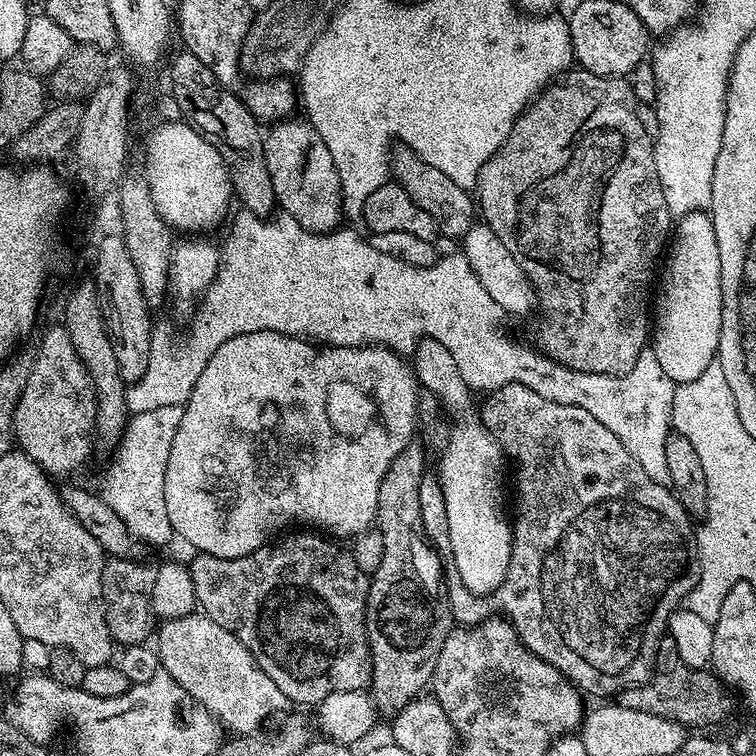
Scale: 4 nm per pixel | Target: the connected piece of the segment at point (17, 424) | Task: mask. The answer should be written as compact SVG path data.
M62 326L52 328L40 340L36 356L31 357L32 368L26 378L26 386L16 399L12 419L12 435L19 451L26 453L44 472L59 478L63 472L72 472L92 452L96 430L96 391L90 374L70 342L70 334Z

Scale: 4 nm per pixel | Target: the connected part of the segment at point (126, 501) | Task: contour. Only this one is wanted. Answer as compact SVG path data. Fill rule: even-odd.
M153 413L131 414L121 435L116 457L104 476L102 495L110 510L122 518L129 532L147 544L168 544L174 540L166 514L166 462L170 462L170 439L152 440Z

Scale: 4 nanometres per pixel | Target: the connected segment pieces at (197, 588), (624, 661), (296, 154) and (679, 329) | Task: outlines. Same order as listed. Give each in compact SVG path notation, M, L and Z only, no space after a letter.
M312 530L296 531L300 532L285 540L277 539L271 547L254 550L246 557L246 564L238 558L227 560L214 558L214 554L196 552L188 569L199 611L218 622L222 630L230 630L230 634L250 650L257 666L274 678L274 686L278 686L293 705L319 706L330 694L358 692L372 683L372 655L366 634L370 576L358 570L351 551L344 549L343 552L338 545L331 544L336 542L327 535Z
M521 384L502 386L487 393L485 400L488 401L485 402L484 408L482 404L484 424L504 449L507 459L511 463L513 460L520 467L516 472L516 512L514 508L514 519L511 521L512 557L506 578L496 589L490 603L500 611L497 613L503 614L510 621L516 633L520 635L520 641L533 654L550 662L550 666L558 669L565 680L575 684L581 693L589 692L592 696L612 698L628 688L645 684L652 679L657 667L656 651L659 648L661 651L662 641L668 631L668 619L685 603L699 580L700 558L696 549L694 524L688 512L676 501L671 487L667 483L659 484L654 478L650 478L638 459L622 446L622 442L610 430L606 430L606 426L602 426L602 422L598 422L594 414L582 410L582 406L564 406L561 403L550 402Z
M289 118L271 125L264 132L264 158L266 170L270 170L270 182L274 186L276 203L281 213L294 218L311 232L335 232L342 224L344 203L338 182L338 170L334 170L334 158L326 150L326 142L307 119Z
M707 211L691 212L690 214L679 217L678 223L674 228L674 235L670 240L670 247L666 252L666 259L662 264L662 275L658 280L658 292L659 288L660 297L657 300L655 297L654 300L654 327L650 332L650 350L656 355L655 367L676 384L690 382L694 378L698 378L698 374L702 374L702 370L706 370L706 366L713 364L720 351L720 331L722 330L722 262L718 258L718 238L716 237L716 231L712 225L711 215Z

